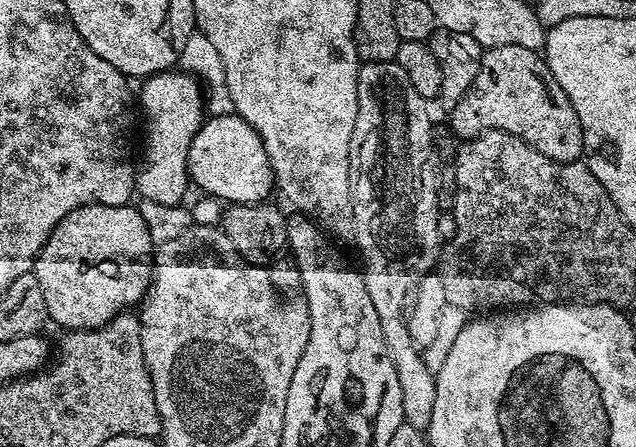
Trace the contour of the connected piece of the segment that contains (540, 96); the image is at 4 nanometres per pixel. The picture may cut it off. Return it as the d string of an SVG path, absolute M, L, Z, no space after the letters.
M498 46L487 49L480 63L478 78L474 78L470 90L462 94L458 103L451 105L450 112L452 112L452 128L460 138L479 136L481 132L487 131L508 132L528 144L533 151L559 164L579 161L584 151L578 116L574 114L572 104L569 103L564 92L558 87L550 86L546 65L541 53L535 48Z

